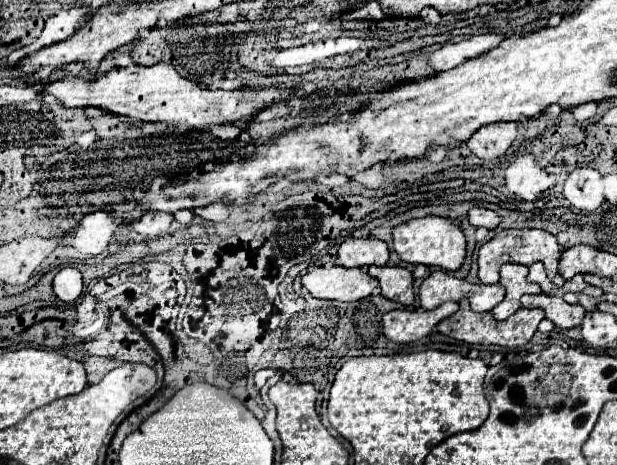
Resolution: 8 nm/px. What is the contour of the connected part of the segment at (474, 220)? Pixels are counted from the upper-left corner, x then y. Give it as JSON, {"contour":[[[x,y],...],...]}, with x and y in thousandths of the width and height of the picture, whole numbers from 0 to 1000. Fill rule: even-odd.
{"contour":[[[763,445],[760,449],[760,480],[767,488],[786,488],[786,492],[802,492],[812,480],[812,467],[796,454],[796,449],[783,449],[783,445]]]}

